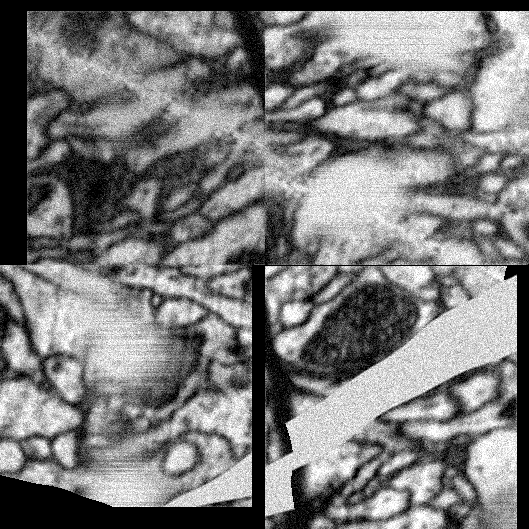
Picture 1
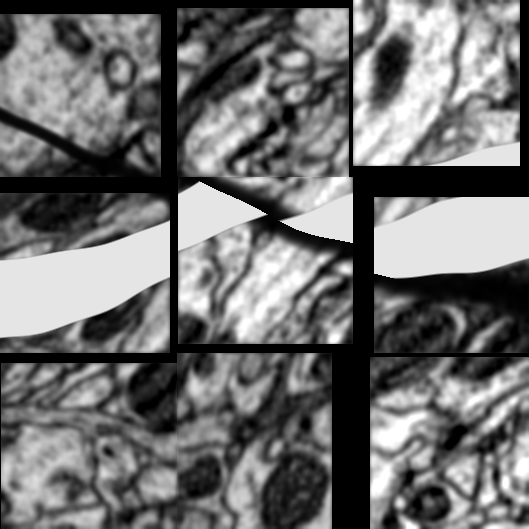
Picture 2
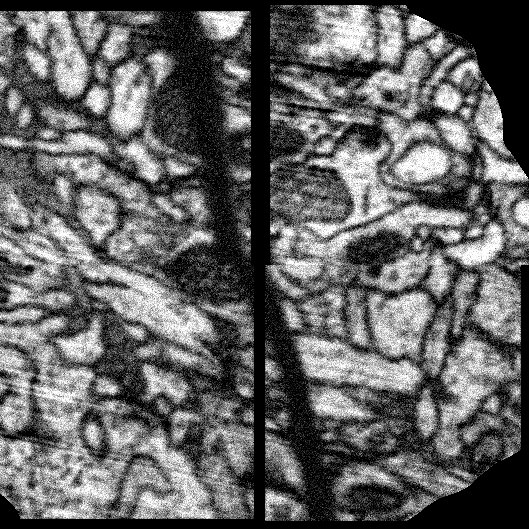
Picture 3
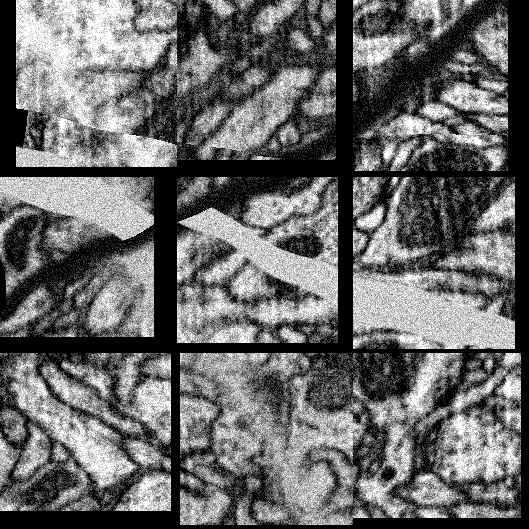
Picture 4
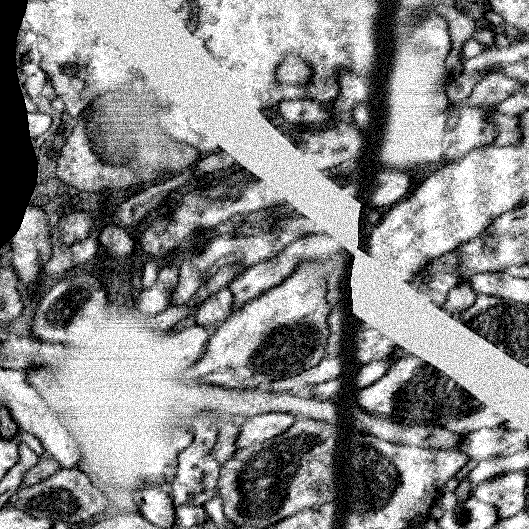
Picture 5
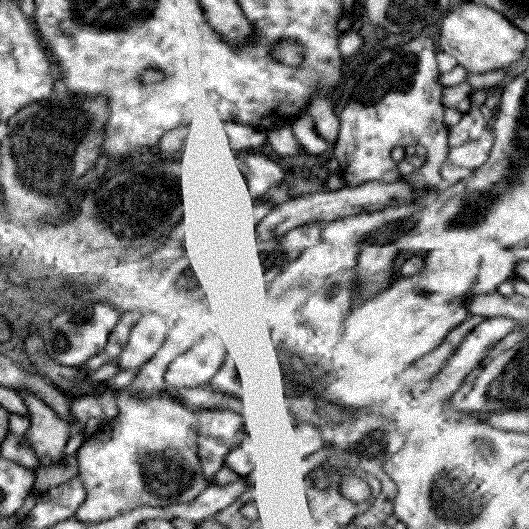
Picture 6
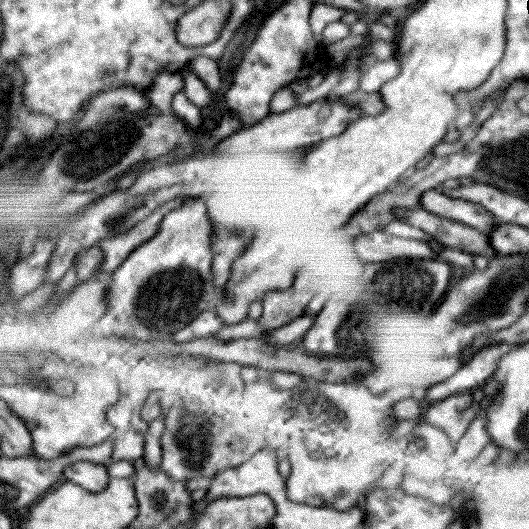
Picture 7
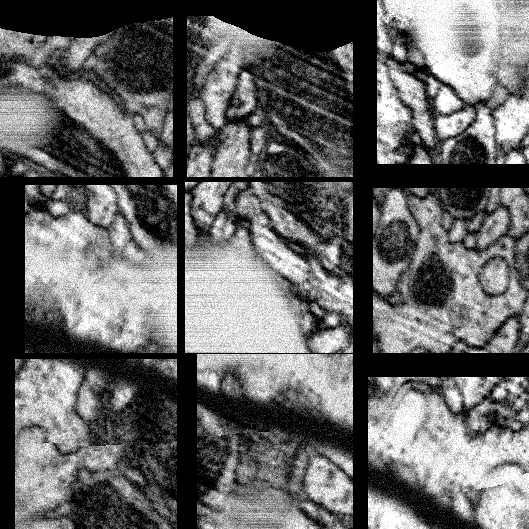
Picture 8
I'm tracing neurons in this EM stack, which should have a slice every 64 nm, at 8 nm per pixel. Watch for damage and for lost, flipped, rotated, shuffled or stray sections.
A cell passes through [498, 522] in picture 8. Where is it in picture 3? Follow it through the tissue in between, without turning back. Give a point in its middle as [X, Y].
[511, 313]

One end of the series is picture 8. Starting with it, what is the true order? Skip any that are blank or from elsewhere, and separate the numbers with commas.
8, 6, 2, 7, 5, 1, 4, 3

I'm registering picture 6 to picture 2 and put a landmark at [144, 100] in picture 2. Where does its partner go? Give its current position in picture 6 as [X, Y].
[318, 79]

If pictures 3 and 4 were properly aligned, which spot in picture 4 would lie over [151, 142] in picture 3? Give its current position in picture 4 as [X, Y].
[427, 147]

